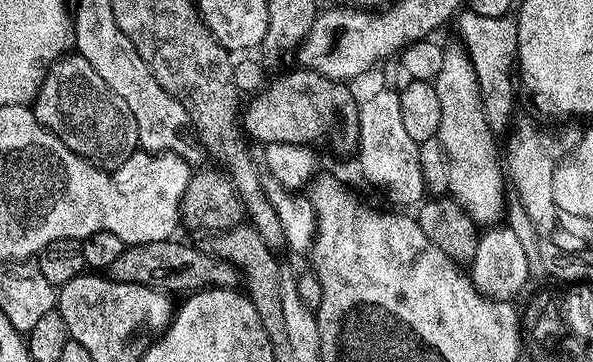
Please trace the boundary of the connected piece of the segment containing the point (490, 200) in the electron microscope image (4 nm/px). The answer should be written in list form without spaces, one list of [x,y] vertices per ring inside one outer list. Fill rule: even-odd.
[[[444,47],[441,70],[433,81],[437,99],[441,102],[438,140],[445,157],[445,188],[451,191],[448,192],[450,199],[463,208],[473,225],[495,226],[504,219],[509,203],[507,192],[503,189],[505,168],[501,163],[500,149],[499,152],[495,149],[496,133],[485,118],[477,74],[471,61],[458,47],[456,48]]]

